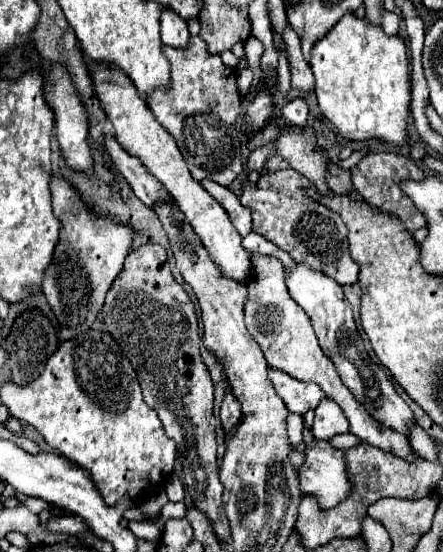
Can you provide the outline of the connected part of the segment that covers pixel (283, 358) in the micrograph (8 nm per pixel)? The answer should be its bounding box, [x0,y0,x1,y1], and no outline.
[245,253,413,461]

